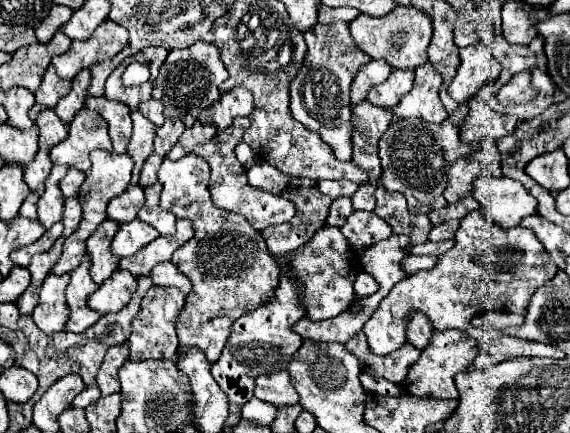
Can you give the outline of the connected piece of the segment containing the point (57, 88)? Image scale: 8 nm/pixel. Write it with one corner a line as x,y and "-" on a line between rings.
50,64
50,68
46,70
46,74
40,82
40,88
34,92
36,94
36,110
32,112
32,120
36,118
36,112
40,108
54,108
58,104
58,100
62,96
66,96
68,90
70,90
70,82
60,78
56,74
56,68

